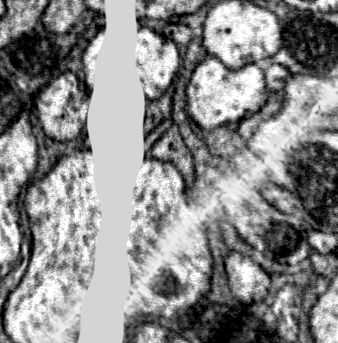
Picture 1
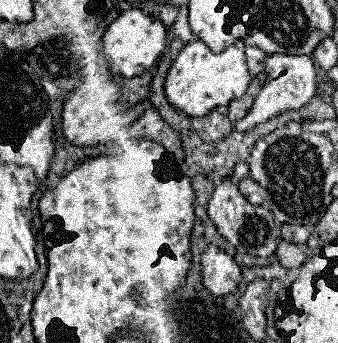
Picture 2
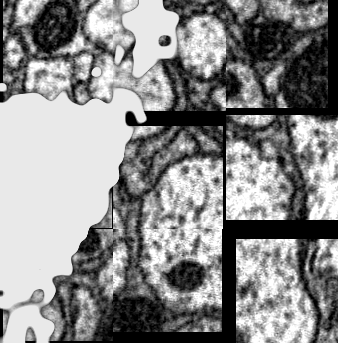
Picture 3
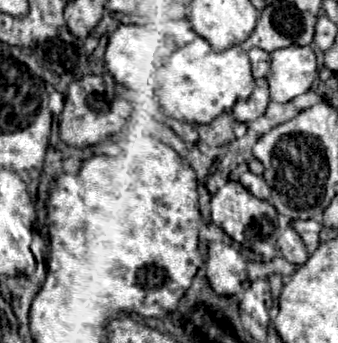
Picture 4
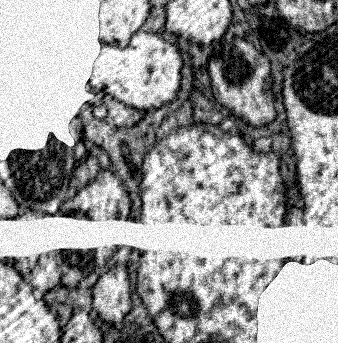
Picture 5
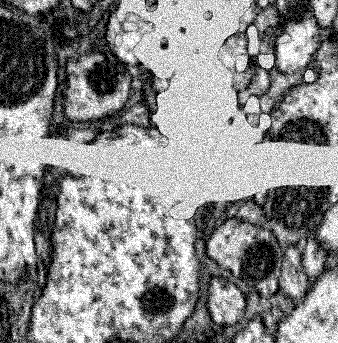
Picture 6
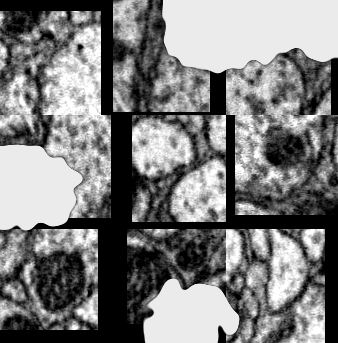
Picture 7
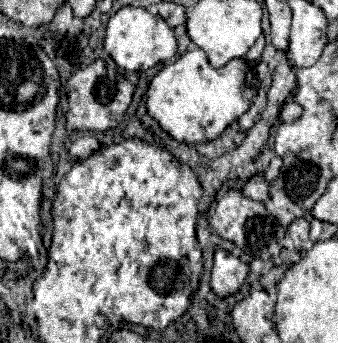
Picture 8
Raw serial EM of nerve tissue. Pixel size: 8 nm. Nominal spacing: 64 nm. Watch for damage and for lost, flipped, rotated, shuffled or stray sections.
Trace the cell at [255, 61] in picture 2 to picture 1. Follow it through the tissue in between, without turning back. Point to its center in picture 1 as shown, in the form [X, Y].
[277, 75]

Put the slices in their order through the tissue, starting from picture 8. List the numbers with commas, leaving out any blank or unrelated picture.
8, 7, 6, 5, 4, 3, 2, 1

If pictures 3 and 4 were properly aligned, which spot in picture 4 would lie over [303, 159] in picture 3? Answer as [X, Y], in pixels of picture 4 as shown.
[31, 178]

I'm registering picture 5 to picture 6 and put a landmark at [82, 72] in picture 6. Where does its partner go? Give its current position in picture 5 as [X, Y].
[256, 67]

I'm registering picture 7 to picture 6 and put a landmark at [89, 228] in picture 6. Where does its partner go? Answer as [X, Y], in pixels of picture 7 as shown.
[186, 94]

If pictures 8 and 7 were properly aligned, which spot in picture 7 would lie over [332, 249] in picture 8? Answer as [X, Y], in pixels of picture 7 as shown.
[94, 30]

